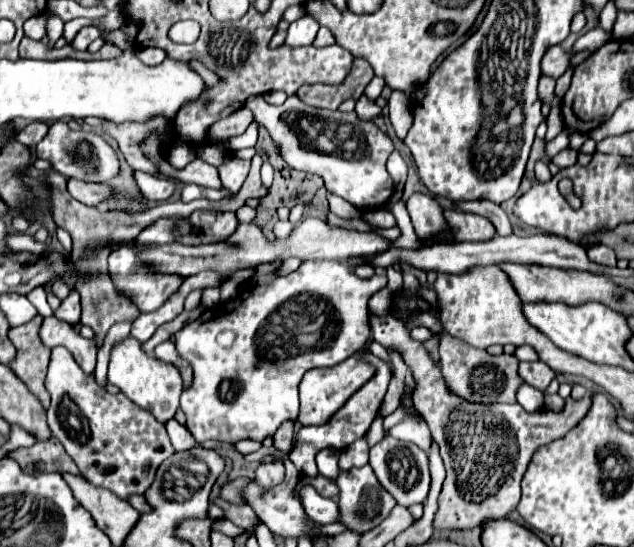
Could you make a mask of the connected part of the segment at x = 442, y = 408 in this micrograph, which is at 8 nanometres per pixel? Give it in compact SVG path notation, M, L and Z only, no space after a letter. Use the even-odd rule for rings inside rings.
M390 314L384 318L370 316L370 326L374 340L386 350L398 352L412 370L416 382L412 402L426 420L432 438L440 448L446 480L440 492L440 508L434 518L434 528L468 530L480 526L488 518L506 518L520 500L520 480L534 450L574 428L576 422L586 416L590 408L590 396L586 394L580 400L574 400L572 396L566 398L566 404L560 412L544 408L532 414L520 404L464 402L464 398L456 398L456 394L444 386L440 366L430 358L424 344L410 336L410 330L404 326L404 322L392 318ZM458 488L468 488L468 502L462 498Z

